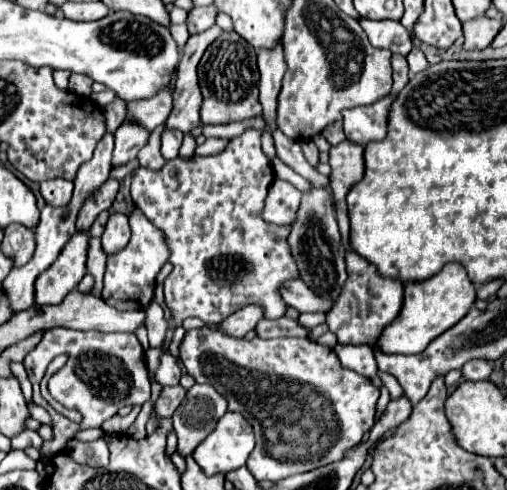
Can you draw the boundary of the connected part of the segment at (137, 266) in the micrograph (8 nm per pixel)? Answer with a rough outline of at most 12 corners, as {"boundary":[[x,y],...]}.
{"boundary":[[137,211],[125,249],[107,259],[101,299],[147,307],[169,259],[165,235]]}

